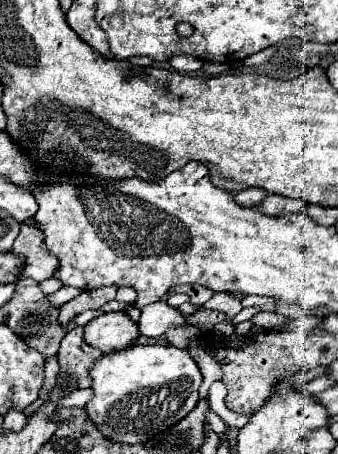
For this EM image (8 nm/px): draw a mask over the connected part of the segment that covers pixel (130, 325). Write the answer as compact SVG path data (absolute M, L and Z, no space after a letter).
M103 313L85 325L83 339L101 349L103 353L113 353L127 349L139 337L137 323L133 323L127 313Z

